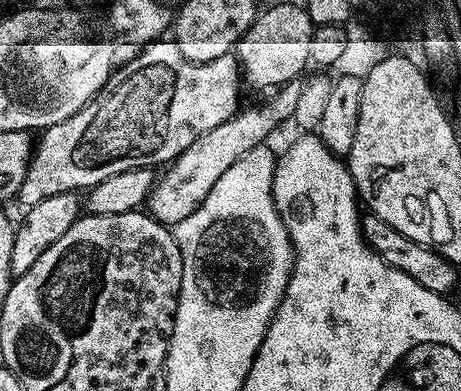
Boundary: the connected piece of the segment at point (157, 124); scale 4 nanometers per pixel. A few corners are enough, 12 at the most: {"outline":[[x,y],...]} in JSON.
{"outline":[[148,42],[36,139],[30,208],[164,167],[242,105],[236,53]]}

